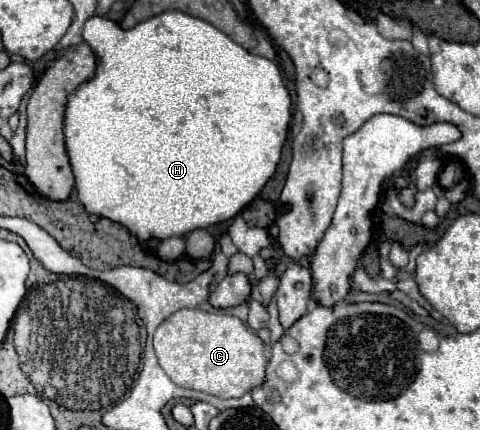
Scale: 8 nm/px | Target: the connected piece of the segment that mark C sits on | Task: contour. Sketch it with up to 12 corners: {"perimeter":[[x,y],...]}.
{"perimeter":[[177,310],[157,326],[177,386],[239,398],[261,384],[263,342],[239,318]]}

